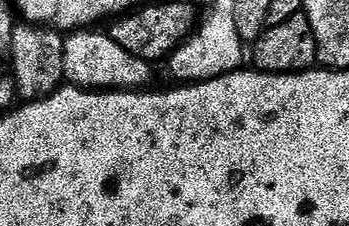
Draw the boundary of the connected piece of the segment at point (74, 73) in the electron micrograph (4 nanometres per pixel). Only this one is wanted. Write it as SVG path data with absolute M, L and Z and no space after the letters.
M94 28L77 29L64 38L64 79L75 88L88 91L139 91L145 89L152 76L151 63L124 50L109 33Z

